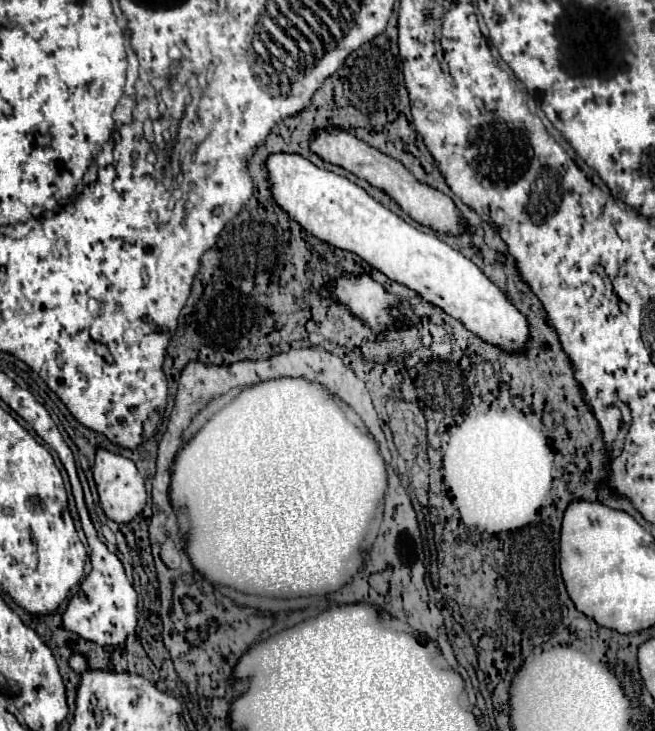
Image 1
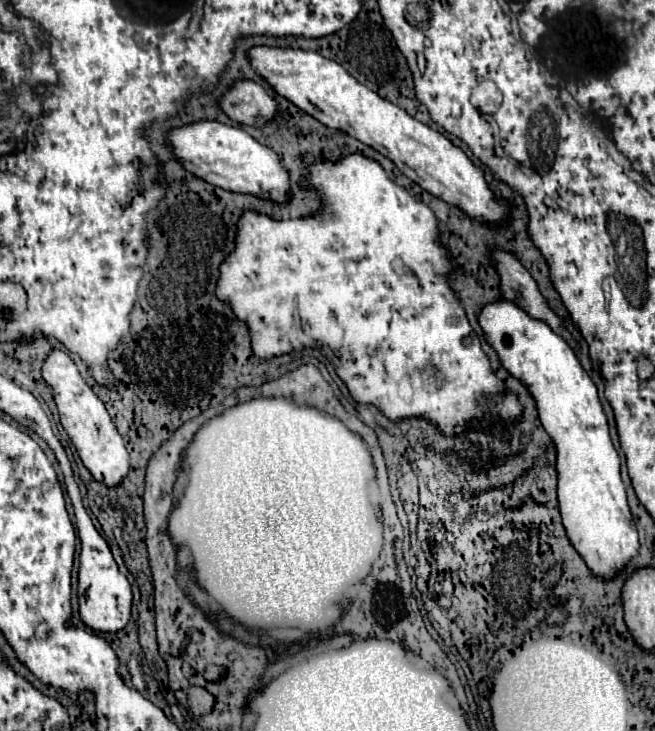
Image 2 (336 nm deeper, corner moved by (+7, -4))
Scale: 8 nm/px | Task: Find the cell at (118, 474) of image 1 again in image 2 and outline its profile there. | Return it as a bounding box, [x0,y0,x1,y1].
[41,348,129,486]

